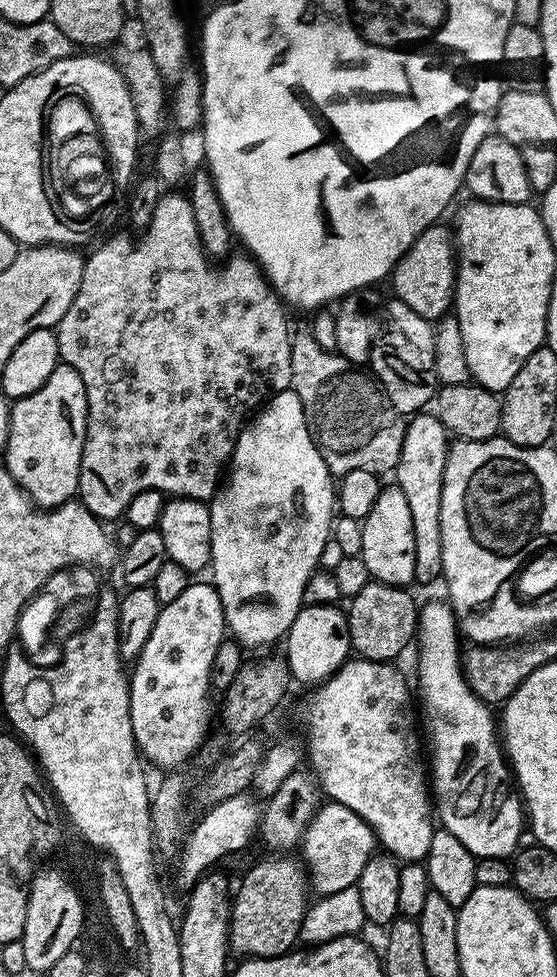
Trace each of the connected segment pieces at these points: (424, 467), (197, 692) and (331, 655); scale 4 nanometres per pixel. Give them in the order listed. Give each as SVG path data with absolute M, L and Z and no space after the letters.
M416 414L407 421L405 440L402 442L402 450L399 462L394 469L395 487L406 494L406 502L410 502L410 522L414 526L414 574L419 583L430 582L442 576L442 482L446 470L446 458L450 434L442 426L442 422L434 414Z
M189 583L186 590L182 590L182 594L178 594L178 598L174 598L174 602L163 605L158 614L158 618L154 622L154 630L150 630L150 638L146 638L146 646L142 646L140 655L134 661L134 667L130 672L130 722L134 730L134 738L136 739L136 747L143 759L149 765L157 764L160 768L168 768L164 770L176 770L179 764L184 764L200 747L204 744L204 739L208 736L208 723L214 720L214 704L212 708L212 700L208 697L210 693L210 685L212 683L212 663L214 662L214 654L218 654L218 646L226 639L226 625L224 622L224 611L222 610L222 602L218 598L215 587L211 583L196 584Z
M304 604L286 633L288 670L293 681L315 686L330 679L343 666L352 652L348 617L336 604Z

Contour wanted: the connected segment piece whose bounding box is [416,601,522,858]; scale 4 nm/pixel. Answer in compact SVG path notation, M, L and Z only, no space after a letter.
M435 601L433 604L424 606L418 614L418 644L420 640L420 661L416 664L416 676L420 679L420 692L418 688L418 696L424 699L424 712L422 708L422 720L428 723L428 728L432 731L432 756L430 752L430 788L434 793L434 808L438 813L438 820L442 823L443 831L454 834L454 838L458 838L458 842L462 842L462 846L466 846L466 850L470 850L472 855L479 858L481 856L489 856L490 858L508 858L517 851L520 843L520 833L522 825L520 825L520 816L522 820L522 800L518 795L517 789L510 783L510 768L506 763L505 753L502 751L501 741L498 739L498 724L492 721L493 709L489 705L484 704L473 694L468 685L468 680L464 677L462 667L462 647L460 648L461 633L458 631L456 622L456 614L452 610L451 603Z

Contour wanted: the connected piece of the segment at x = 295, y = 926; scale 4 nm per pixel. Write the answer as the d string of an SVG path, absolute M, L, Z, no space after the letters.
M268 854L265 860L260 860L244 877L240 880L240 889L235 889L234 899L230 904L230 923L228 926L228 942L233 953L236 952L240 955L240 958L271 958L273 956L282 956L286 952L291 952L297 947L299 936L299 928L302 926L305 913L309 911L310 901L308 902L308 896L310 897L310 881L306 875L306 869L299 859L296 860L292 857L292 854Z

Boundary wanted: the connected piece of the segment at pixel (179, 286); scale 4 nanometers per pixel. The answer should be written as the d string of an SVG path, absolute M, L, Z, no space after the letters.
M184 194L161 195L152 221L139 236L137 244L128 236L112 236L101 248L93 250L92 257L89 255L84 262L82 286L78 286L78 294L74 294L70 310L66 310L54 329L61 361L78 370L82 386L86 386L88 425L76 490L79 502L101 522L119 521L127 513L130 502L135 496L142 494L142 490L158 490L168 498L211 501L221 487L222 477L232 459L232 451L236 449L236 440L240 437L240 429L244 427L250 414L255 413L273 394L287 392L292 387L289 313L284 301L273 290L272 283L266 279L259 264L251 256L232 254L219 266L213 266L204 253L204 247L198 238L198 226L194 226L194 210Z

